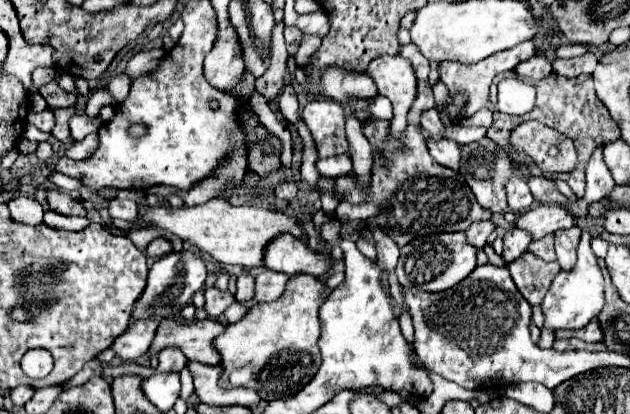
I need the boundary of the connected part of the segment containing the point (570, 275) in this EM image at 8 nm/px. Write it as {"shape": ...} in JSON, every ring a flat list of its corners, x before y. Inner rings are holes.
{"shape":[[584,230,580,246,578,246,576,266,572,266,572,270,560,270,546,292,546,298,542,302,544,326,542,326,542,334,536,342,540,348,552,346,556,330,584,328,604,308,604,278,602,278,602,270,598,266,598,258,594,256,594,252,590,248,590,238,592,238,592,234,588,230]]}

